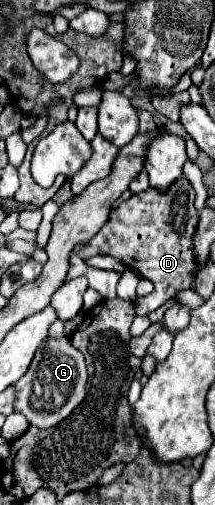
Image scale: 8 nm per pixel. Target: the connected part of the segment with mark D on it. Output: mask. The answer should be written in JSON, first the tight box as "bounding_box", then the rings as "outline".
{"bounding_box":[77,178,199,316],"outline":[[[179,178],[167,194],[157,190],[145,190],[141,194],[133,194],[129,200],[123,200],[117,208],[111,210],[109,220],[97,232],[93,242],[77,245],[79,258],[91,258],[97,254],[108,254],[123,262],[127,268],[141,272],[141,278],[147,278],[155,284],[155,294],[137,298],[135,310],[139,316],[147,316],[149,312],[163,306],[173,294],[179,290],[187,290],[195,286],[197,258],[193,250],[193,236],[197,230],[199,214],[193,206],[195,192],[185,178]]]}

